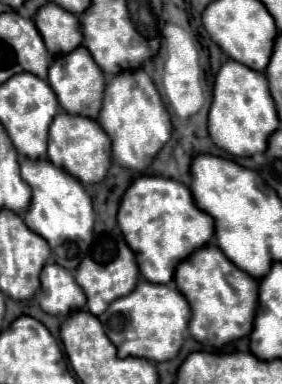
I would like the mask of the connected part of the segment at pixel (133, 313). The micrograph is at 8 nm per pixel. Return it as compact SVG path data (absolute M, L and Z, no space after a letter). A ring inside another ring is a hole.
M141 280L131 294L111 302L107 312L99 316L105 334L117 346L121 358L135 356L153 362L165 362L179 354L183 346L183 332L187 330L189 320L191 308L173 284L153 284L147 280Z

